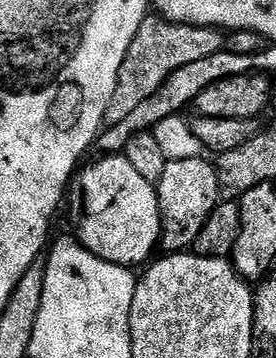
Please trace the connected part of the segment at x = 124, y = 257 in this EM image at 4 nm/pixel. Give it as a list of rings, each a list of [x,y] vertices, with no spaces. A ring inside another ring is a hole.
[[[124,156],[97,159],[80,171],[81,223],[76,237],[95,256],[111,264],[137,268],[140,262],[148,263],[154,257],[153,249],[156,251],[161,241],[161,209],[154,183],[143,180]]]

